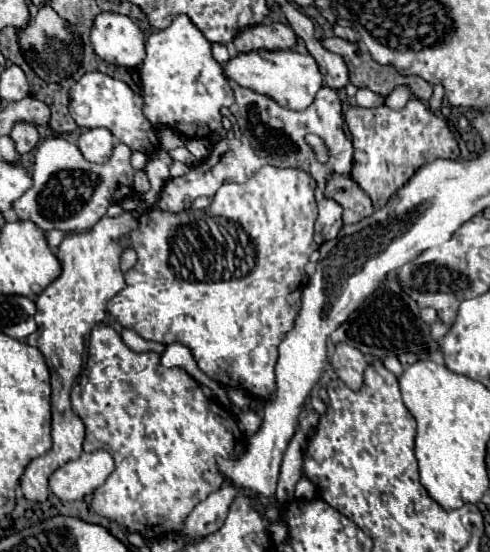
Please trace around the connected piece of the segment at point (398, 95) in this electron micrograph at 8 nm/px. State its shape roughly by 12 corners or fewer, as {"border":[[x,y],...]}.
{"border":[[396,87],[388,97],[390,109],[402,109],[410,99],[406,87]]}

